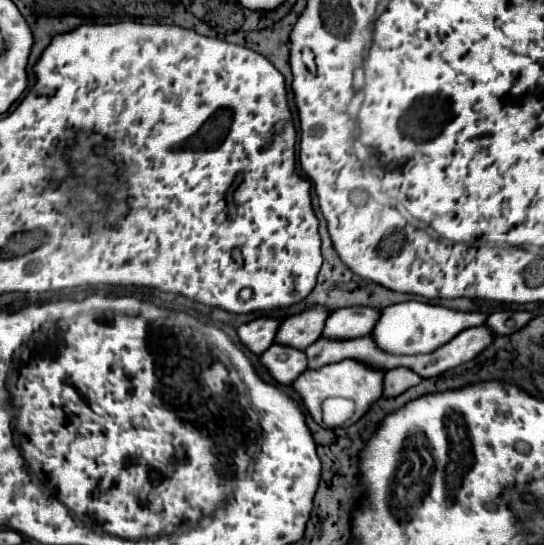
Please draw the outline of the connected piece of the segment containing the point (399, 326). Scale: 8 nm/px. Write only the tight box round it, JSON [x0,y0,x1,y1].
[371,301,485,355]

